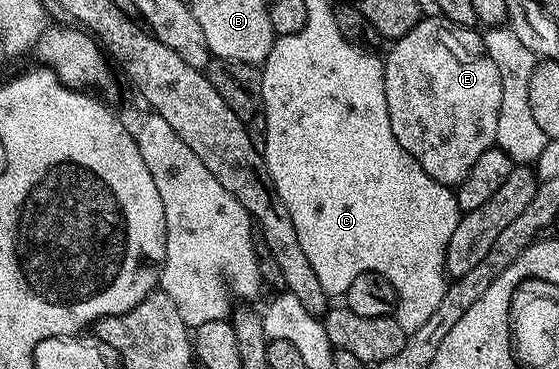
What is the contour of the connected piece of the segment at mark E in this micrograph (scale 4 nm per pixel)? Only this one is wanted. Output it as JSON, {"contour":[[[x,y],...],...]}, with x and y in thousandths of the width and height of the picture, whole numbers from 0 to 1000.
{"contour":[[[789,43],[775,46],[757,46],[755,57],[744,65],[744,76],[737,76],[737,87],[699,122],[705,127],[699,130],[698,149],[689,149],[687,157],[687,260],[694,271],[694,325],[701,325],[701,358],[708,379],[716,379],[716,401],[728,407],[751,444],[751,455],[758,455],[758,466],[773,477],[773,488],[812,509],[834,485],[837,466],[844,466],[844,444],[852,444],[852,434],[859,434],[859,423],[866,423],[866,412],[878,407],[887,388],[887,347],[894,314],[894,195],[887,187],[887,173],[880,173],[880,152],[873,152],[862,117],[862,92],[853,79],[809,65],[809,54]]]}

